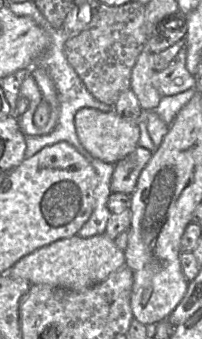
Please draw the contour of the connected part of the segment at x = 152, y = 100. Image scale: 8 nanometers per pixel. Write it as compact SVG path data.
M146 48L143 49L131 72L131 89L144 111L155 110L162 99L152 83L152 77L156 72L152 67L152 54L154 53Z

